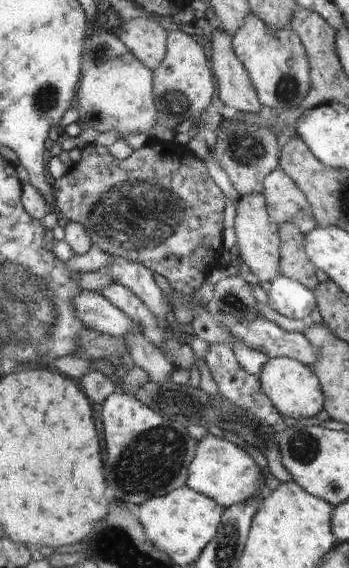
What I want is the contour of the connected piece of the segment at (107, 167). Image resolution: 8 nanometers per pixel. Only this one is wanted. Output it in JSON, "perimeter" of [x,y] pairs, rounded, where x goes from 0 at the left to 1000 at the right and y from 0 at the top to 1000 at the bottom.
{"perimeter":[[[436,243],[401,262],[384,264],[372,276],[341,282],[315,273],[307,259],[246,255],[232,261],[232,280],[215,287],[178,312],[158,315],[152,324],[158,350],[158,366],[166,380],[183,380],[201,391],[223,391],[252,410],[264,433],[309,445],[312,449],[344,451],[352,456],[390,460],[421,470],[438,481],[458,481],[476,488],[490,505],[519,519],[553,519],[579,511],[579,498],[613,474],[628,470],[628,458],[642,438],[639,433],[639,389],[642,389],[642,357],[645,343],[605,308],[596,305],[590,289],[567,278],[536,257],[519,257],[501,248],[461,250]]]}

